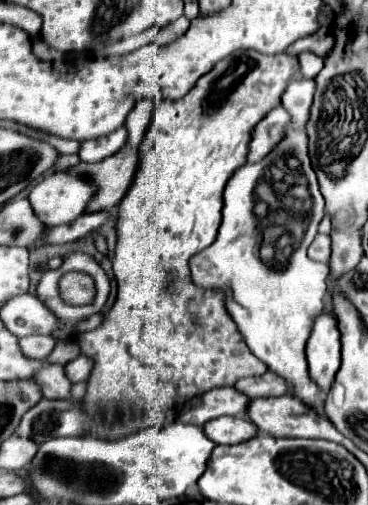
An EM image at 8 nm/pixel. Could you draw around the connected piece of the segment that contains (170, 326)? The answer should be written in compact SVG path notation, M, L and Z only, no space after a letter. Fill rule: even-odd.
M236 50L234 54L222 58L208 74L204 74L194 88L182 98L182 100L158 100L154 114L152 114L152 122L148 126L148 132L144 134L144 140L140 144L140 170L128 190L128 194L124 196L124 200L120 202L118 208L118 244L116 244L116 254L112 260L112 270L114 270L114 278L118 284L118 296L116 302L112 306L112 310L106 314L104 322L100 328L92 330L92 332L84 332L78 336L78 344L82 354L90 356L94 360L94 372L88 378L88 388L86 388L86 396L84 396L84 404L86 406L86 414L90 414L90 418L106 418L106 422L102 422L102 426L94 426L94 430L90 430L90 434L86 436L94 436L94 438L102 438L102 440L118 440L124 438L126 434L138 432L142 428L150 428L150 426L158 426L164 428L168 424L174 422L174 414L178 414L180 406L184 402L188 402L190 398L204 394L206 390L212 390L216 386L234 386L240 378L248 378L248 376L262 376L268 372L268 366L264 362L260 362L258 358L254 358L254 354L250 352L250 348L246 346L242 334L238 332L234 320L228 316L226 308L224 308L224 296L218 290L202 290L200 286L194 286L190 280L190 268L188 268L188 260L204 250L206 246L210 246L216 240L216 232L218 226L222 222L222 194L226 188L226 182L230 180L230 176L246 164L246 154L248 154L248 144L252 138L252 130L254 126L274 108L280 104L280 98L288 86L288 78L298 70L298 58L290 56L290 54L278 54L278 56L266 56L266 54L258 54L256 50ZM114 414L130 414L130 418L126 418L126 422L110 422L110 418L114 418Z

